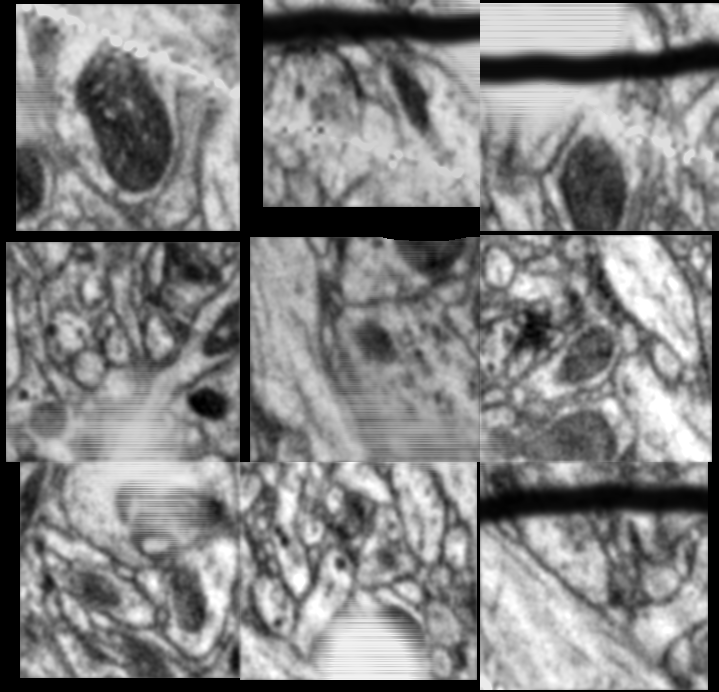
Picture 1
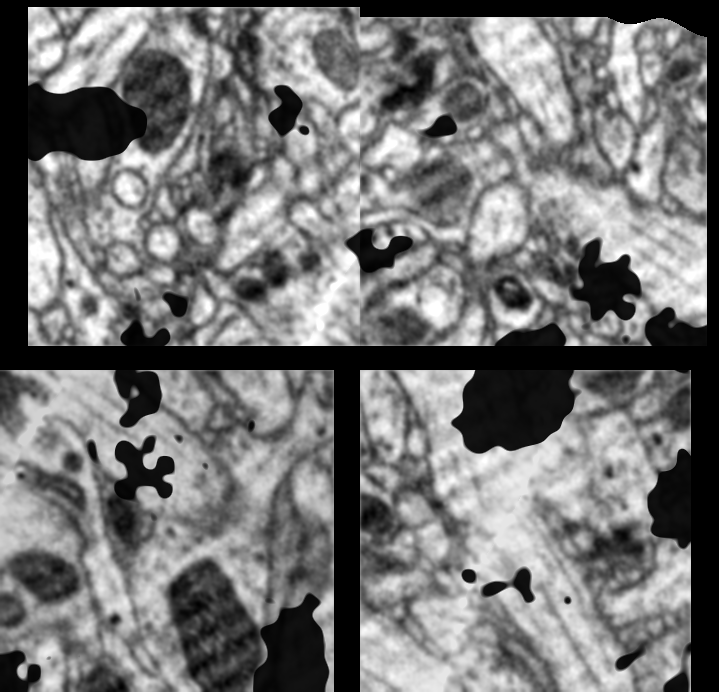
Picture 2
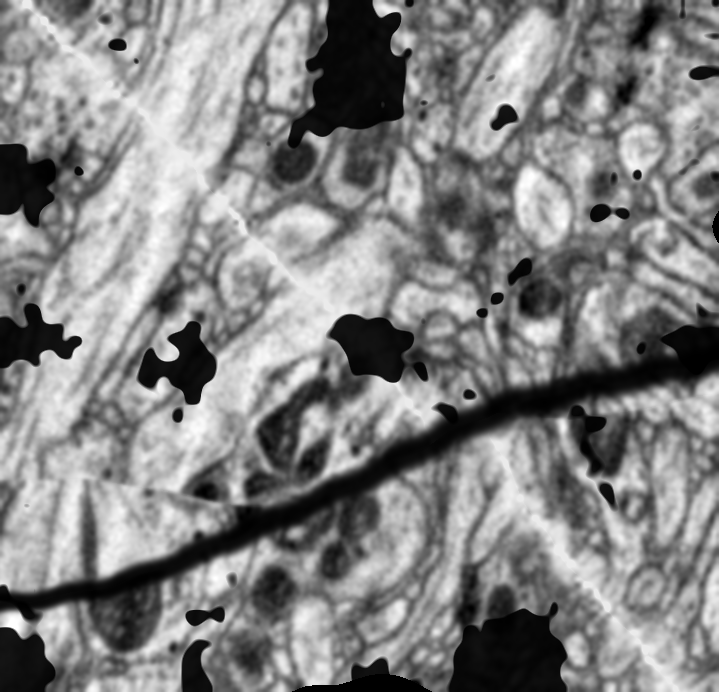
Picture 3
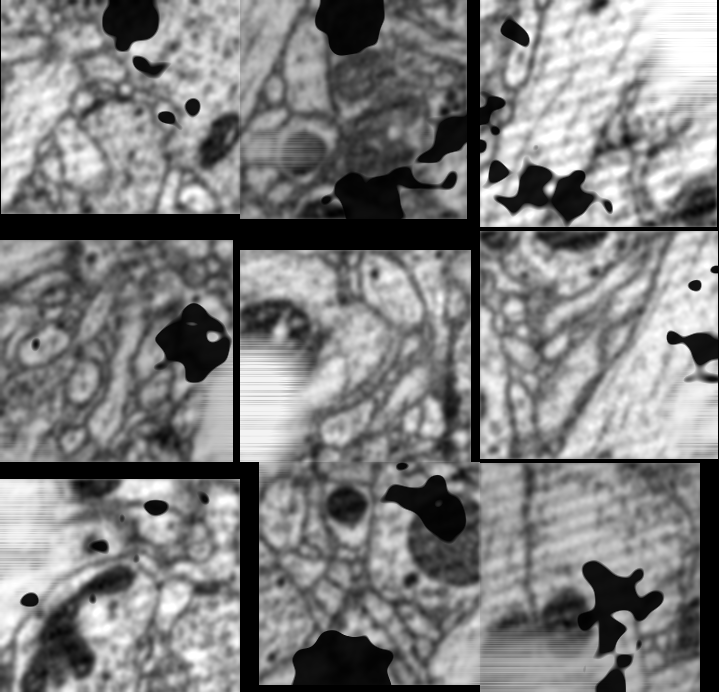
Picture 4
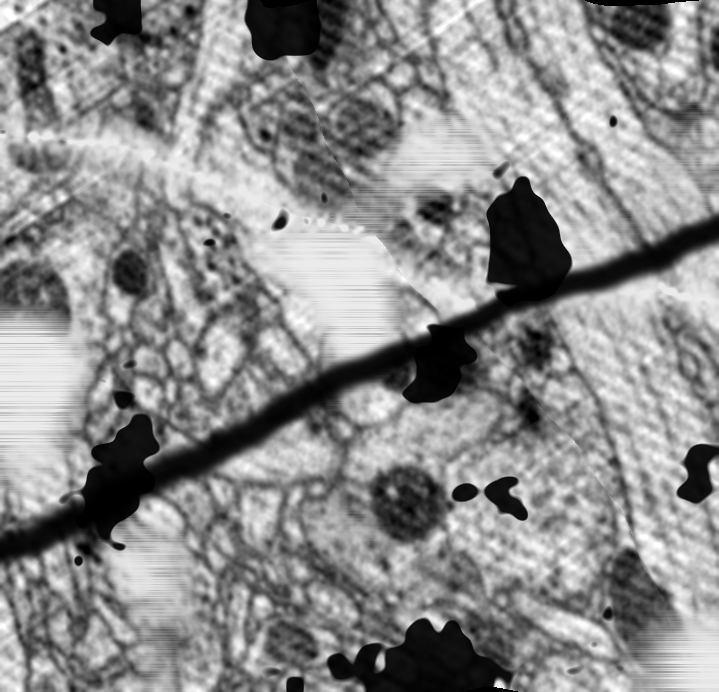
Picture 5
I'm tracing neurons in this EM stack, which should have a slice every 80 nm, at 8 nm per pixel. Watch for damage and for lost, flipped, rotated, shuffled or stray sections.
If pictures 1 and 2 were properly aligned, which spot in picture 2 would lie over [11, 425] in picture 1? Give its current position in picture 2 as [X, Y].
[51, 312]

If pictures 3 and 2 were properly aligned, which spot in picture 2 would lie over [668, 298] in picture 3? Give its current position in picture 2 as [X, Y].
[382, 283]

